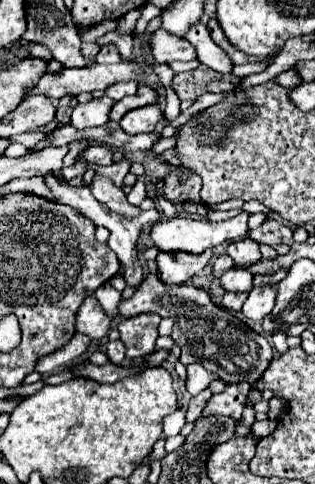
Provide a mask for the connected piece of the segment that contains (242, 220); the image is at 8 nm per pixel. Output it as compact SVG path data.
M242 211L240 215L220 221L220 223L212 223L212 221L202 221L202 219L188 219L188 217L172 217L166 221L158 221L152 225L150 229L150 241L154 247L158 247L158 251L186 251L186 253L202 253L208 247L216 247L222 241L236 241L236 239L244 239L248 235L248 213Z

